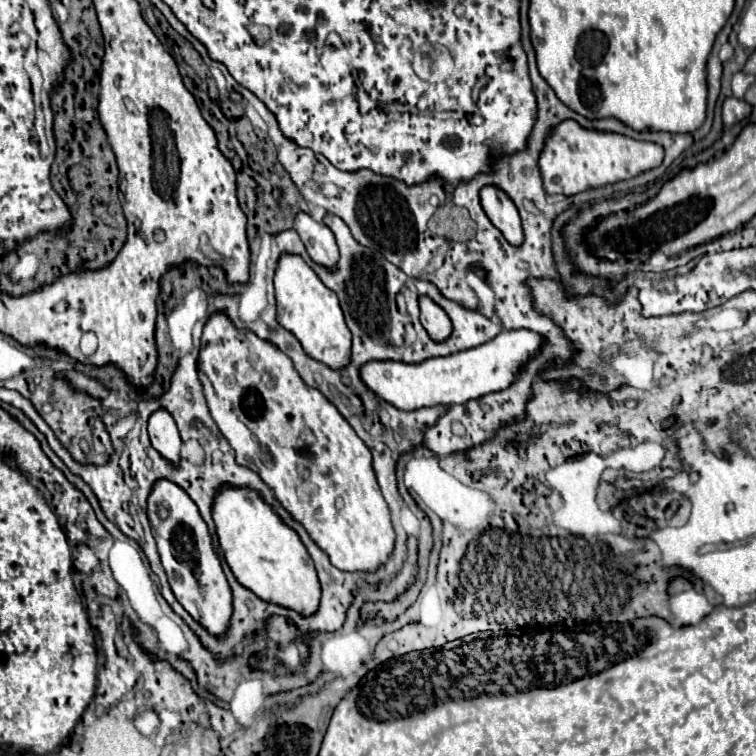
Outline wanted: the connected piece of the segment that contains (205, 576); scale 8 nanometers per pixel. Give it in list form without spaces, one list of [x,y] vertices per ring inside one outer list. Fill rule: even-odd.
[[[158,481],[148,497],[148,519],[152,525],[154,539],[162,567],[166,569],[168,583],[178,603],[198,621],[212,637],[222,637],[230,629],[232,617],[232,591],[224,577],[220,559],[216,557],[210,541],[208,527],[198,513],[194,501],[174,483]]]

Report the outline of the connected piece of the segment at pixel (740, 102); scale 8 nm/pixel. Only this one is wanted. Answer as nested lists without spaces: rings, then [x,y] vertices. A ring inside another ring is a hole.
[[[728,97],[722,105],[722,119],[724,125],[734,125],[742,119],[746,119],[752,113],[752,105],[748,105],[744,99],[736,99],[736,97]]]

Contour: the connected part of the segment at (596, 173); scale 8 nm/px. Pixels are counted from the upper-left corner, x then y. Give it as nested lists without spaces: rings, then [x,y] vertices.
[[[568,119],[548,133],[538,165],[540,165],[544,189],[548,195],[560,193],[560,195],[572,197],[588,189],[634,179],[636,175],[644,171],[660,167],[662,161],[664,161],[664,149],[656,143],[634,141],[630,137],[616,135],[616,133],[600,133],[600,131],[582,129],[578,123]]]

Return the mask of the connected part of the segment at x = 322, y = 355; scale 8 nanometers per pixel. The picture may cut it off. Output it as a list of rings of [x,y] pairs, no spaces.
[[[282,255],[274,275],[276,303],[278,303],[278,323],[290,331],[306,355],[328,365],[330,369],[342,369],[348,365],[348,353],[352,347],[350,329],[346,327],[338,297],[322,285],[316,273],[304,263],[300,255]]]

